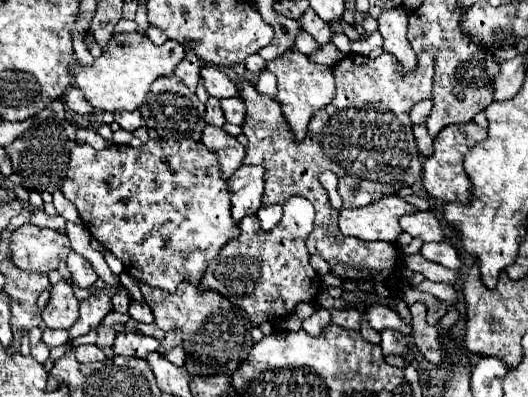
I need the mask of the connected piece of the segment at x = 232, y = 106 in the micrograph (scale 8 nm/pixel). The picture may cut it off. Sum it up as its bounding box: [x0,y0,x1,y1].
[220,97,244,125]

